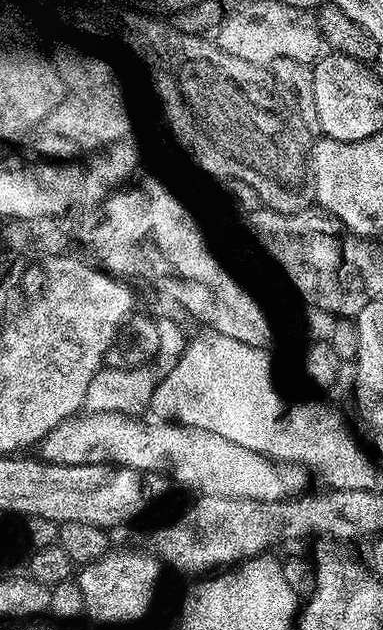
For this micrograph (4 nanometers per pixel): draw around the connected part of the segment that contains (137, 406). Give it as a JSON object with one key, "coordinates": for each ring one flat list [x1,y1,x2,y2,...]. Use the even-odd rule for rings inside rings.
{"coordinates":[[159,316,156,319,155,328,158,336,158,350,150,363,135,367,132,370,118,370,116,368,104,367,90,381,90,386,83,399,82,409,85,414,98,415,122,415,137,418,148,408,150,398,154,390,162,383,163,378,174,369,181,359,188,340,187,333,172,319]]}

